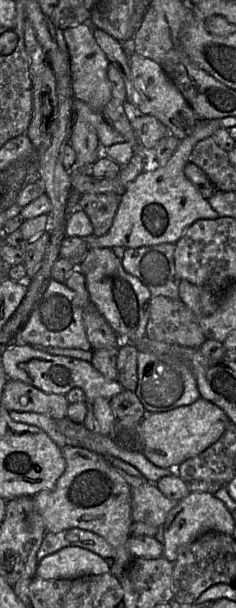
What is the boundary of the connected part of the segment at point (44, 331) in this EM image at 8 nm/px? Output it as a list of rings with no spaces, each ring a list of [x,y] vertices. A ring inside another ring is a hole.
[[[50,279],[26,323],[18,332],[16,344],[90,350],[91,345],[85,332],[82,311],[83,308],[75,305],[75,293],[64,283]]]

